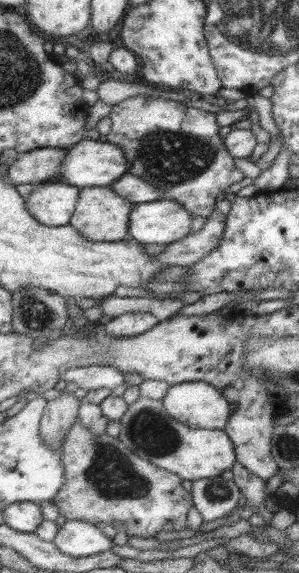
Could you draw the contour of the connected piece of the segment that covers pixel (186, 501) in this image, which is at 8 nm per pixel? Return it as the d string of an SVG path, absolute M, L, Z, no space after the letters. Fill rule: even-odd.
M76 421L66 434L61 447L62 467L65 478L62 487L51 499L59 514L67 521L85 521L86 523L108 523L119 526L130 536L155 537L160 531L180 531L187 527L189 511L193 508L191 491L184 489L182 478L157 465L146 462L136 456L120 439L107 432L95 436L80 421Z

